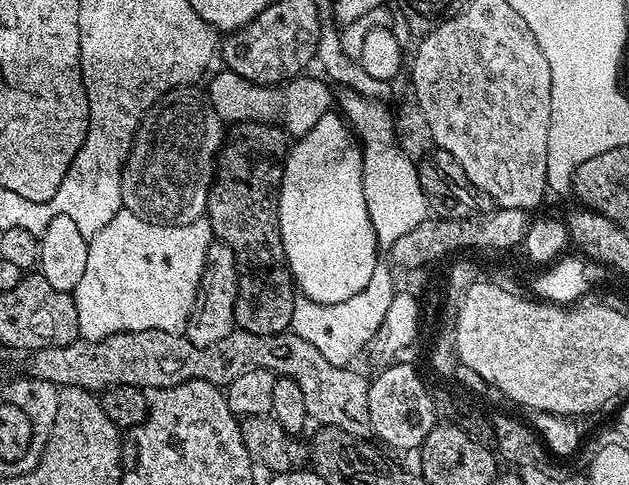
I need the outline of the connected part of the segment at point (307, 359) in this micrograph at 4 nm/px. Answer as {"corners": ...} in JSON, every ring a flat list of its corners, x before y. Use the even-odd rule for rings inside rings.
{"corners":[[143,329,142,331,124,331,115,333,111,337,102,339,78,338,76,343,56,343,54,347,38,347,32,352,29,359,28,374,34,379,42,379,48,383,54,383,59,389,65,387,78,387,81,391,94,391,100,393,108,387,118,385,131,385,142,389,160,389,163,387,174,387,180,383,186,383,192,379,202,379,208,383,227,385,240,377,242,373,251,373,251,369,267,369,276,376,285,376,295,381,303,391,306,398,306,413,308,418,321,427,334,427,343,429,347,433,358,437,365,437,371,431,371,417,367,409,369,400,370,380,363,377,360,370,352,366,340,367,331,365,315,345,309,341,303,341,303,337,286,333,283,335,260,335,259,333,247,333,235,329,223,337,223,341,215,341,215,345,200,347,191,345,189,338,184,333,163,333,159,329],[349,379,361,379,361,391,353,395,353,399,361,399,361,403,349,403]]}

